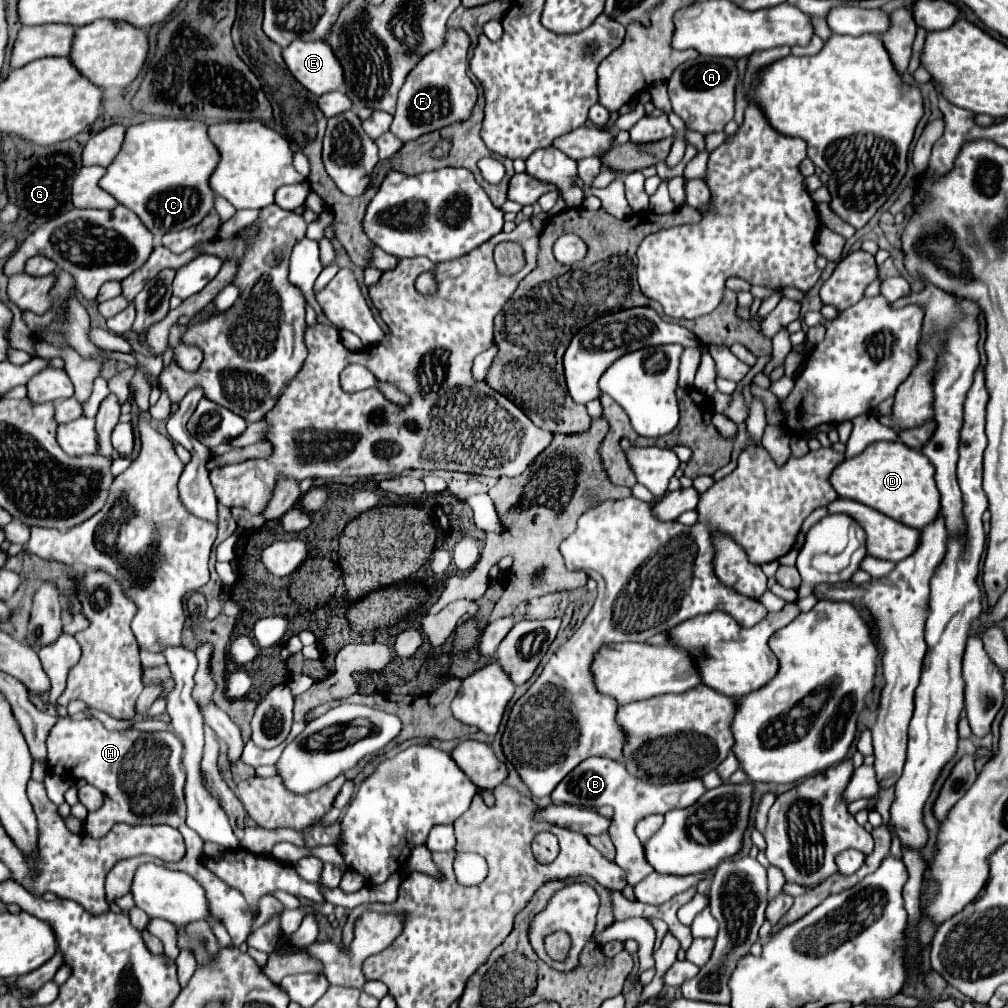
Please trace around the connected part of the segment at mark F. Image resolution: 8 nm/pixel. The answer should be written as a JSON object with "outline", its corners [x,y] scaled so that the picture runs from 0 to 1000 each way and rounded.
{"outline":[[[442,29],[440,45],[433,51],[427,51],[417,59],[417,63],[405,72],[403,82],[395,94],[395,106],[387,130],[399,138],[407,140],[417,134],[435,130],[448,122],[460,122],[466,118],[468,106],[474,100],[474,88],[464,76],[464,49],[466,37],[458,29]]]}

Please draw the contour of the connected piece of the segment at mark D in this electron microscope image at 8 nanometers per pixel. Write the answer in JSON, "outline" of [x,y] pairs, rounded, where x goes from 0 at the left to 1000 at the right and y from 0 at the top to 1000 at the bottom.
{"outline":[[[873,438],[861,441],[853,451],[833,459],[825,473],[825,483],[833,493],[857,499],[901,523],[917,525],[933,511],[933,489],[927,477],[927,463],[915,447],[895,438]]]}

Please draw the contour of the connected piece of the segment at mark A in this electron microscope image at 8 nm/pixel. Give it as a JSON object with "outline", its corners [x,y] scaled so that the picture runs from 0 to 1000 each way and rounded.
{"outline":[[[692,57],[688,61],[681,61],[667,72],[667,76],[663,80],[667,110],[681,122],[681,126],[685,130],[692,130],[696,134],[718,130],[720,122],[728,118],[730,84],[732,84],[732,59],[726,59],[726,57]]]}

